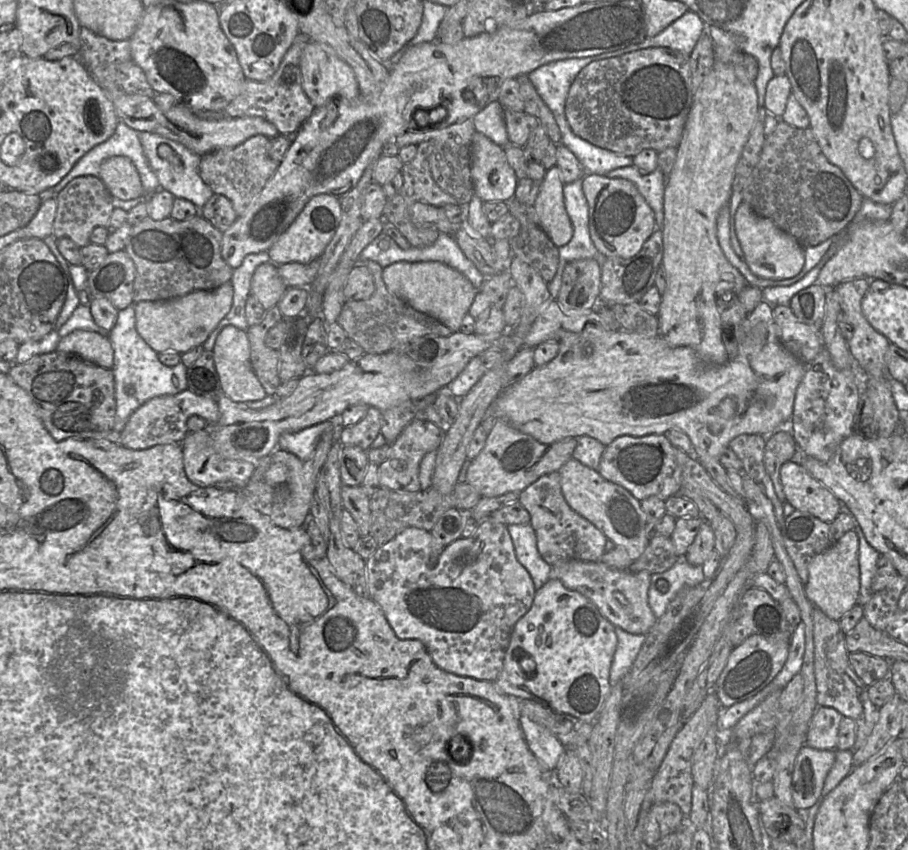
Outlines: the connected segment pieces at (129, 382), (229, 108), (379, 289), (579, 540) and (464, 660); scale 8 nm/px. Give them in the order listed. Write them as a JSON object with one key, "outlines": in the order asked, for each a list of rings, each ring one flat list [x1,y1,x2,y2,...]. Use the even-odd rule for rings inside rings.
{"outlines":[[[134,305,119,311,117,321,107,335,114,351,111,370,115,381,116,413,113,430,122,432,131,415,148,400,163,395,175,395,187,389,188,367,181,362,170,367,159,361,159,354,136,330]],[[299,32,285,53,278,69,268,79,263,81,246,81,241,93,233,99,220,113,224,117,261,117,274,124,279,134,296,133,303,122,315,110,308,96,302,88,302,75,300,70,301,54,309,39]],[[365,260,363,264,369,268,374,277,375,291,368,299,361,301,346,301,343,304,341,313,339,314,336,322,345,330,348,338,351,338,362,347,365,354,381,354,391,352,397,347,415,338,428,334,448,336,453,333,447,326,437,319,415,310,403,299,390,293,382,278,383,267,381,265,372,260]],[[558,472,541,476,519,492,519,503,530,515,529,524,535,535,541,557,551,566,562,561,599,561,611,544,604,533,590,521,575,512,566,502]],[[483,520,478,523,476,531,469,537,457,539,444,548,436,549,436,541,430,531,418,528,407,528,379,546,375,553,366,559,367,596,383,611,389,625,400,639,421,641,428,650,433,662,442,670,464,677,481,681,494,682,500,674,506,650,509,646,512,630,517,621,524,616,532,606,537,588,526,570,517,560,514,545,508,531,508,526,494,520]]]}

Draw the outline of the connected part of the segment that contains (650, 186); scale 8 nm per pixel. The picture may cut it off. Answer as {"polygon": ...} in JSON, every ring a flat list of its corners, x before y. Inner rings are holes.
{"polygon":[[632,165,609,171,606,176,631,181,653,210,656,220,656,229,661,229,664,216,663,198,667,175,658,168,651,173,644,173]]}

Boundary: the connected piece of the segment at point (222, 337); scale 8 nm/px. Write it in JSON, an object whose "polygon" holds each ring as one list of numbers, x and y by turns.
{"polygon":[[234,326,224,327,215,341,212,352,225,396,238,403,258,401,267,396,251,365,250,343,246,331]]}

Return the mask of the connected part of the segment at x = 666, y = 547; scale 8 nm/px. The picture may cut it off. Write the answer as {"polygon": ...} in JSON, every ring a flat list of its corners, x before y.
{"polygon":[[655,536,648,541,641,556,629,565,629,570,651,574,663,572,673,566,679,557,670,537]]}

